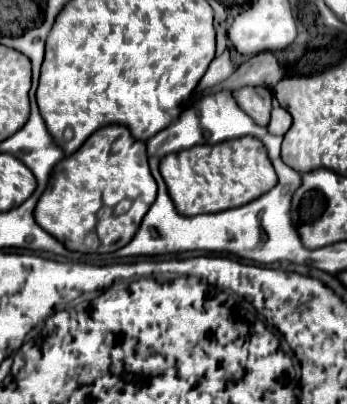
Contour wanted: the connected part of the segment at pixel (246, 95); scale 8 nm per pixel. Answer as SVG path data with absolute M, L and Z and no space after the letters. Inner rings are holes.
M245 86L233 92L235 100L239 102L239 106L259 124L259 126L267 126L269 124L269 116L271 116L271 100L273 94L267 86Z

